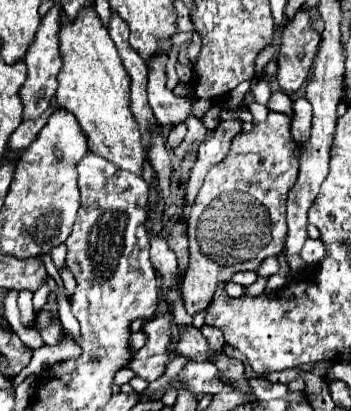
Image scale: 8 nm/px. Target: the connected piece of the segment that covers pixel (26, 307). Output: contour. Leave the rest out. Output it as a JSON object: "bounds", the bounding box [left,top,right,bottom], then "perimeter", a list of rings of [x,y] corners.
{"bounds":[18,290,34,327],"perimeter":[[[22,290],[18,296],[18,307],[20,311],[20,319],[25,327],[31,327],[34,321],[34,307],[32,303],[33,294],[28,290]]]}

